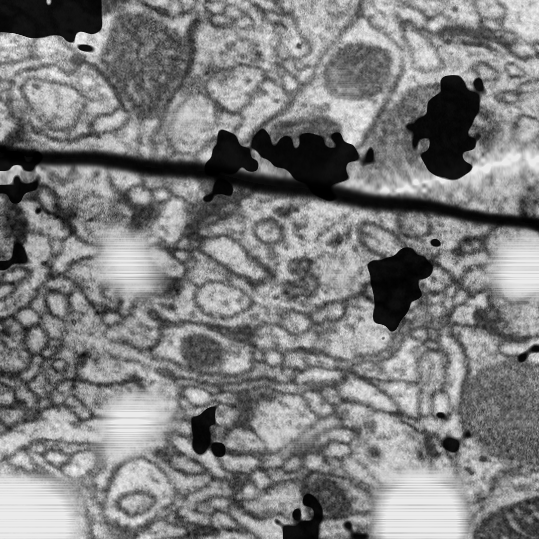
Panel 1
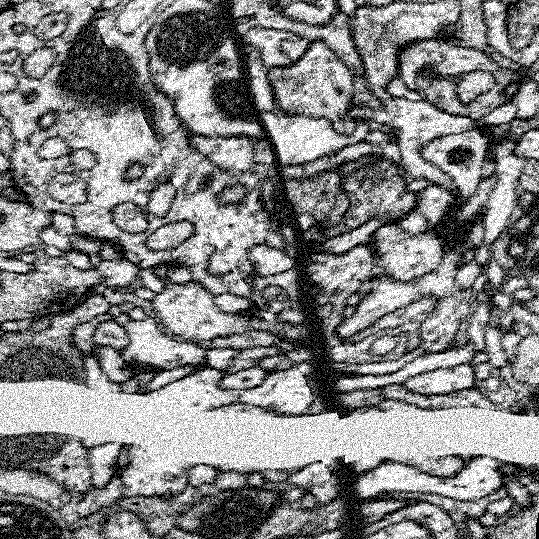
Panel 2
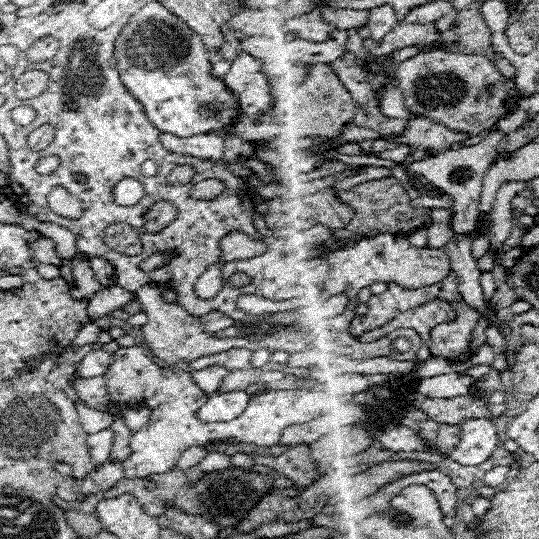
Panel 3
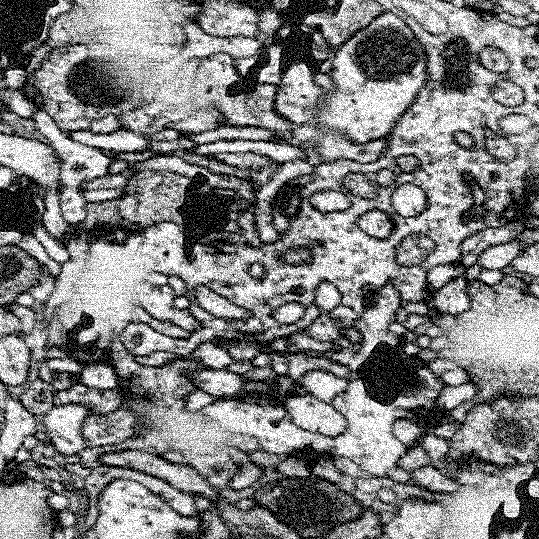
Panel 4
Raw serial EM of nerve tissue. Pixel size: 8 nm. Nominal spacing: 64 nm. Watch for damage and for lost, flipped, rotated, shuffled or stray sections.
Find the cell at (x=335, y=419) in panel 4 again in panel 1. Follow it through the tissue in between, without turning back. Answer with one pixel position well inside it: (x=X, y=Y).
(x=321, y=407)

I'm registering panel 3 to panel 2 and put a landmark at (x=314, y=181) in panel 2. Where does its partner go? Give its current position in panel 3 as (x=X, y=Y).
(x=315, y=190)

